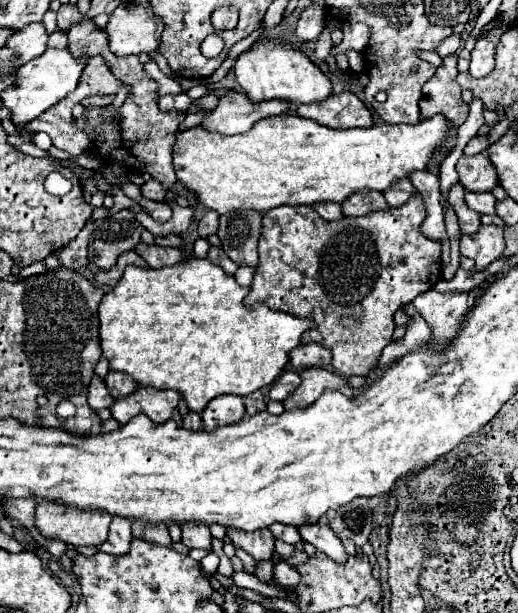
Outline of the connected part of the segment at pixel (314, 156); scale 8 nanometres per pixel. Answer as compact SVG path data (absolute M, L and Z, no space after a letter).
M282 114L262 118L246 134L222 136L218 132L208 132L202 126L184 130L176 134L172 148L173 168L180 184L192 190L206 208L226 214L232 210L272 210L276 206L312 206L314 202L332 200L342 202L352 192L362 188L386 190L394 180L406 178L414 170L426 170L428 160L438 144L448 136L448 122L444 116L436 114L428 120L418 122L416 126L406 124L376 124L370 128L352 128L352 130L330 130L318 122L300 118L296 114Z

